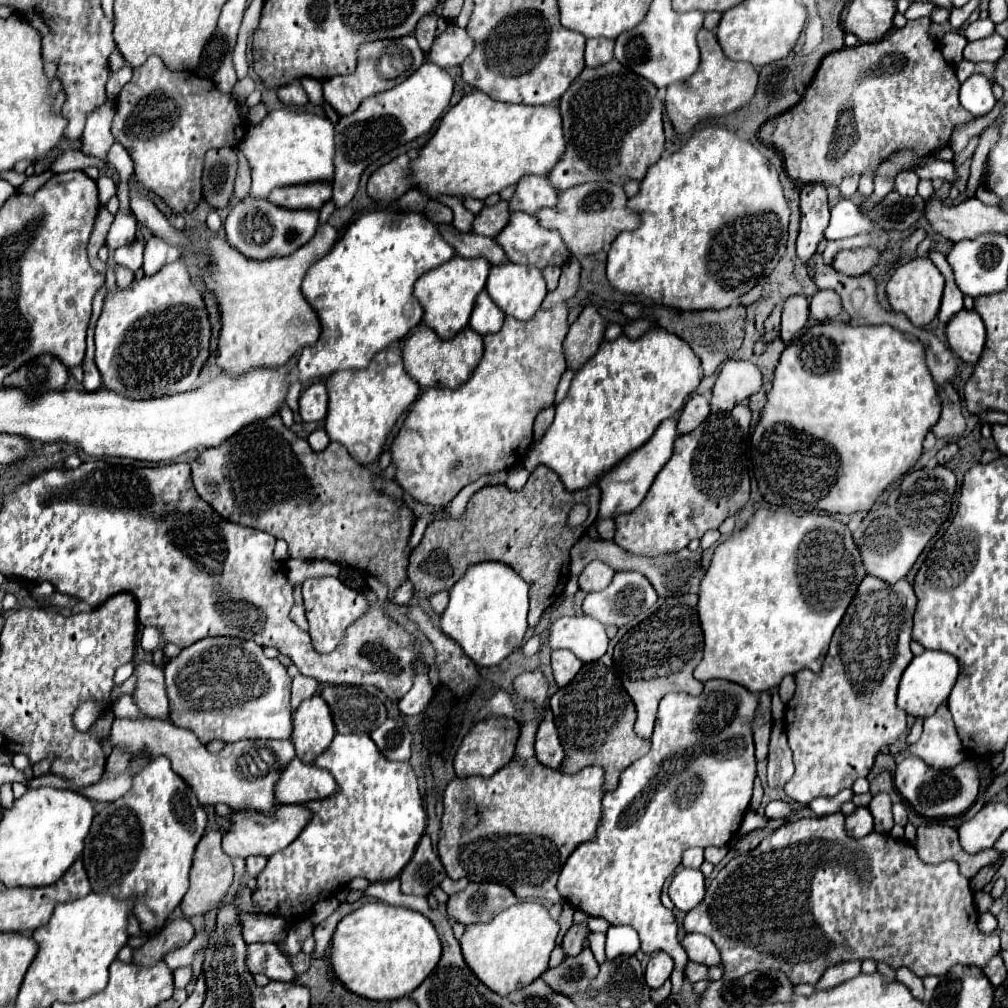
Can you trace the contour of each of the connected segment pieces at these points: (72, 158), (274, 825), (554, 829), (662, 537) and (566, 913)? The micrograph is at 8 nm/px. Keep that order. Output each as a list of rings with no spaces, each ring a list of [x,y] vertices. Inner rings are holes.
[[[65,151],[63,155],[59,155],[59,157],[55,159],[55,163],[51,165],[51,171],[55,171],[55,173],[77,171],[77,169],[83,171],[83,169],[87,169],[87,165],[93,165],[93,167],[97,167],[101,173],[111,175],[111,169],[107,167],[107,163],[105,163],[103,159],[89,157],[89,155],[81,153],[81,151]]]
[[[283,805],[279,807],[279,815],[239,815],[235,813],[235,819],[231,821],[231,829],[223,837],[223,851],[229,857],[241,857],[241,859],[247,859],[251,855],[271,857],[279,849],[289,847],[301,835],[301,831],[307,827],[311,819],[313,819],[313,811],[309,811],[303,805]]]
[[[535,715],[531,721],[521,725],[521,737],[517,741],[517,757],[525,757],[527,765],[519,761],[511,761],[503,769],[499,769],[493,777],[453,777],[443,793],[443,819],[441,819],[441,839],[439,839],[439,857],[445,865],[445,871],[451,879],[467,877],[475,883],[499,883],[509,887],[517,897],[545,897],[553,903],[561,901],[559,893],[555,891],[555,879],[567,857],[579,847],[581,843],[593,841],[597,837],[597,827],[603,817],[603,783],[605,771],[603,767],[587,767],[575,775],[561,773],[557,769],[543,767],[533,755],[533,739],[539,729],[541,715]],[[463,795],[471,795],[475,803],[483,803],[483,821],[479,827],[471,831],[463,831]]]
[[[737,405],[731,411],[711,413],[695,431],[677,437],[673,457],[655,477],[643,503],[635,511],[615,517],[617,533],[613,541],[633,555],[657,557],[661,553],[675,553],[679,549],[685,549],[691,539],[701,539],[705,531],[719,529],[719,525],[729,515],[735,515],[749,499],[749,473],[747,461],[743,459],[747,457],[745,447],[749,441],[749,423],[751,423],[749,407]]]
[[[565,907],[563,909],[563,913],[561,913],[561,917],[559,917],[559,925],[561,925],[561,933],[559,933],[559,937],[557,937],[557,943],[561,943],[561,939],[563,939],[563,935],[567,933],[567,929],[573,925],[573,909],[571,907]]]

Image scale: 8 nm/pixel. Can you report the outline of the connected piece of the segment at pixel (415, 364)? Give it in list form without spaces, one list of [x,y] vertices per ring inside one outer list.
[[[419,325],[403,345],[405,371],[407,375],[411,375],[411,379],[419,383],[421,389],[427,389],[433,385],[445,387],[445,389],[459,389],[463,383],[469,381],[473,369],[481,361],[481,355],[483,355],[483,337],[475,333],[471,327],[465,327],[463,331],[459,331],[455,339],[443,341],[435,335],[435,331],[431,331],[425,325]]]

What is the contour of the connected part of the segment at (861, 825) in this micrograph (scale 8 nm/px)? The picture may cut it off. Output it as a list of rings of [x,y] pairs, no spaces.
[[[859,807],[853,815],[845,817],[845,827],[847,827],[847,835],[851,835],[853,839],[863,839],[871,831],[875,831],[873,815],[869,813],[867,807]]]

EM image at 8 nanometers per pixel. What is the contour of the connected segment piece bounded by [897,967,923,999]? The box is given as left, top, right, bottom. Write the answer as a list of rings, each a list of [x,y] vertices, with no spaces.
[[[899,967],[899,969],[897,969],[897,981],[901,981],[903,985],[907,985],[909,991],[913,993],[913,997],[923,999],[923,983],[921,983],[921,979],[919,979],[911,969]]]

